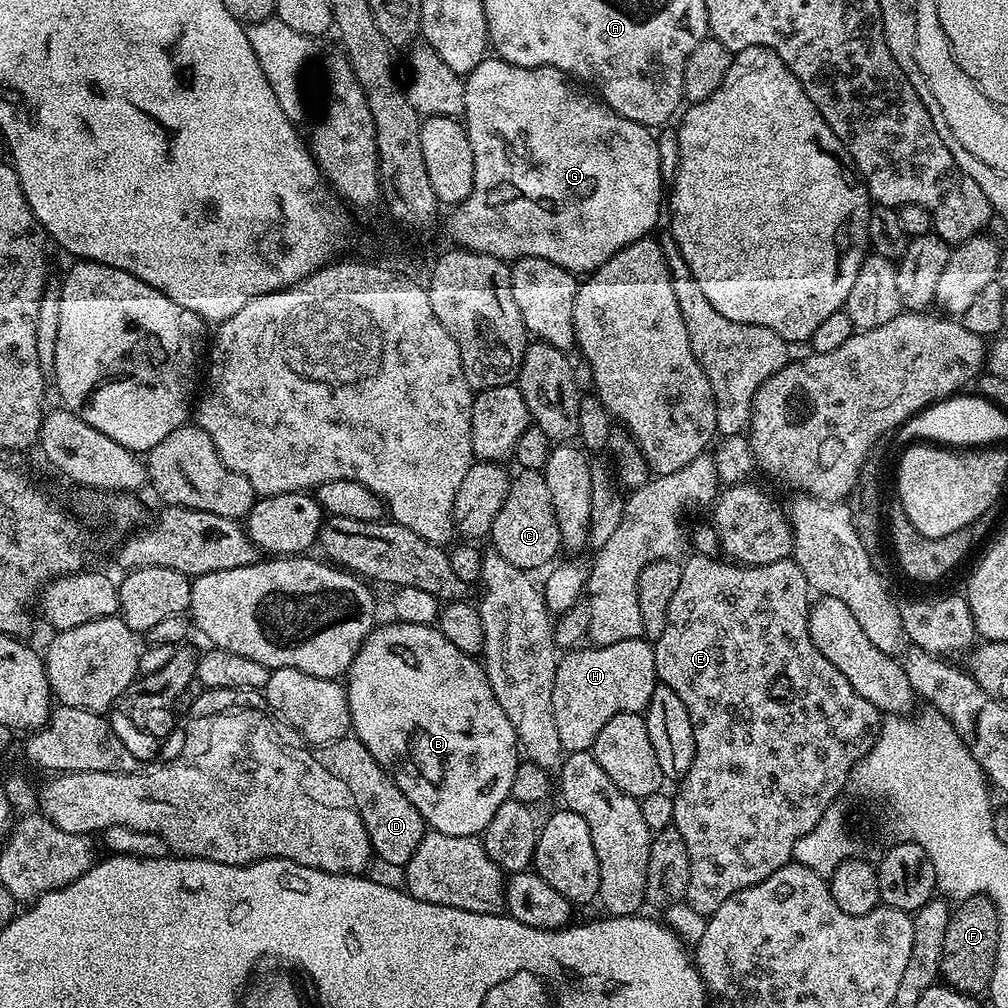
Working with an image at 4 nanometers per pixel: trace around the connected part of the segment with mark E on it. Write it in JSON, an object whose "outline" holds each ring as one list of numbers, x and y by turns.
{"outline":[[692,554,688,561,683,561,682,579,678,581,678,590,674,590,674,598,670,598,666,626,660,637,654,641,656,679,674,690,674,694,678,694,682,702,686,702,686,710,690,714,694,730,694,758,690,762,690,770,679,781,680,789,672,796,672,827,678,830,678,834,682,834,682,842,686,842,686,854,690,854,690,886,686,897,688,907,703,914,716,912,718,906,726,902,726,898,770,878,770,874,789,864,794,842,810,834,810,830,818,826,826,810,833,807,835,800,832,799,843,790,844,783,849,783,852,769,871,750,882,723,880,709,854,690,846,674,842,674,842,670,838,670,838,666,834,666,834,662,830,662,830,658,826,658,810,638,810,589,806,574,802,574,795,560,789,558,769,564,745,566,739,562,720,559,716,556]]}

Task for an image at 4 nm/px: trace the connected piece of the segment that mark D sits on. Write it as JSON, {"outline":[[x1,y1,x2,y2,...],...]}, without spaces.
{"outline":[[349,734,333,742,328,747,328,752,324,752,324,764,328,764,328,768,332,768,336,776,344,776,347,784,352,784,362,822,368,823,368,832,372,832,372,840,376,840,373,853,386,862,408,864,426,831,422,814,418,814,414,802,410,802,410,798,402,794,400,787,355,735]]}

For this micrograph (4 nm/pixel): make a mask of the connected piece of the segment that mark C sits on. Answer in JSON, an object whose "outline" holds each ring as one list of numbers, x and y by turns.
{"outline":[[526,468,517,473,512,476,512,485,506,494,506,502,502,502,502,510,498,510,498,518,494,518,490,541,491,547,506,558,510,566,533,570,543,564,551,565,555,556,561,555,558,518,554,514,554,502,550,502,550,486,546,486,543,471]]}

